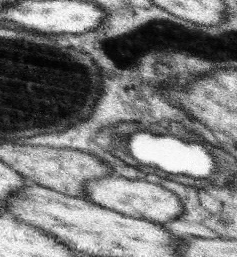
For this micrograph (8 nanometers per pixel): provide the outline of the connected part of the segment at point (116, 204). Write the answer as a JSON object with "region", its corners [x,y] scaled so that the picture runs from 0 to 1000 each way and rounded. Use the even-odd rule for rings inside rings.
{"region":[[[464,681],[422,700],[371,700],[354,735],[363,735],[354,774],[532,840],[616,848],[658,868],[709,868],[759,848],[776,829],[768,778],[734,747],[616,700],[540,700],[515,685]]]}

